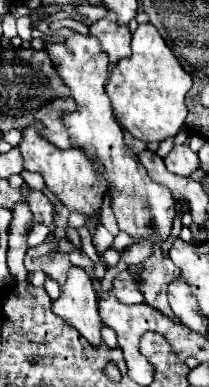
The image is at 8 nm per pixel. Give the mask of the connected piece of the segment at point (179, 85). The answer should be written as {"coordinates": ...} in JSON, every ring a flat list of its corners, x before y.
{"coordinates":[[139,24,133,32,133,54,117,62,107,84,107,96,113,104,115,118,135,138,143,142,161,142,183,128,187,118,185,96,191,86,193,78,183,70,157,28,153,24]]}

